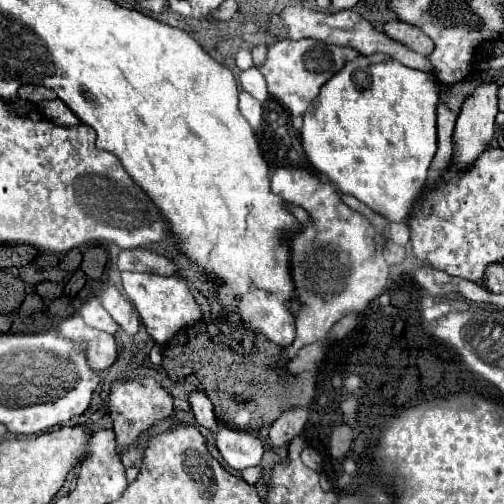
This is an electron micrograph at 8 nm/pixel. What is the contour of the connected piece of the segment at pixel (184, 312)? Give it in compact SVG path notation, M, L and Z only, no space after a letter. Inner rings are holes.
M122 273L122 285L124 285L126 297L134 303L136 311L140 313L140 319L146 331L160 345L166 345L166 341L170 341L172 335L176 335L180 329L198 323L202 315L188 285L174 275L162 277L162 275L150 275L150 273Z

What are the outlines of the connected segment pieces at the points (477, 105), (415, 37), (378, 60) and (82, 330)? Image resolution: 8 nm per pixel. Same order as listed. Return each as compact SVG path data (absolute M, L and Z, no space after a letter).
M486 83L478 87L462 105L460 115L456 119L454 135L452 135L452 145L454 145L454 165L460 173L472 167L472 163L490 147L490 141L494 137L494 117L498 113L498 103L496 103L496 83Z
M390 21L390 23L386 23L384 25L384 33L390 39L394 39L394 41L398 41L398 43L402 43L402 45L406 45L412 51L422 53L422 55L430 55L432 49L434 49L434 43L430 41L428 35L424 35L420 29L408 25L404 21Z
M374 53L370 57L356 57L354 61L350 61L344 69L338 71L338 75L334 75L318 93L318 97L312 101L310 109L304 113L304 125L302 125L302 145L304 145L304 151L310 159L310 163L314 165L314 169L318 173L324 173L328 175L328 179L346 195L352 195L360 201L364 201L370 209L378 211L380 215L384 215L388 221L402 221L410 209L412 209L412 203L414 199L418 197L418 193L422 191L424 187L424 181L426 181L426 175L428 175L428 169L430 169L430 163L436 155L436 149L438 149L438 135L436 135L436 105L438 105L438 97L440 97L440 81L426 73L426 71L420 71L420 69L410 69L410 67L404 67L400 61L392 59L392 57L386 57L384 53Z
M80 315L62 321L58 331L64 339L76 343L76 349L82 349L86 353L86 361L92 369L96 369L96 373L108 369L116 361L118 353L114 335L88 327Z

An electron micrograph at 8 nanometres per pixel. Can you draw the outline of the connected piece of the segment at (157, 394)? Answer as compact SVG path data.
M140 377L140 379L120 379L110 385L108 393L108 409L114 423L118 453L124 451L124 447L132 445L138 435L148 429L154 421L164 419L172 413L172 395L152 377Z

